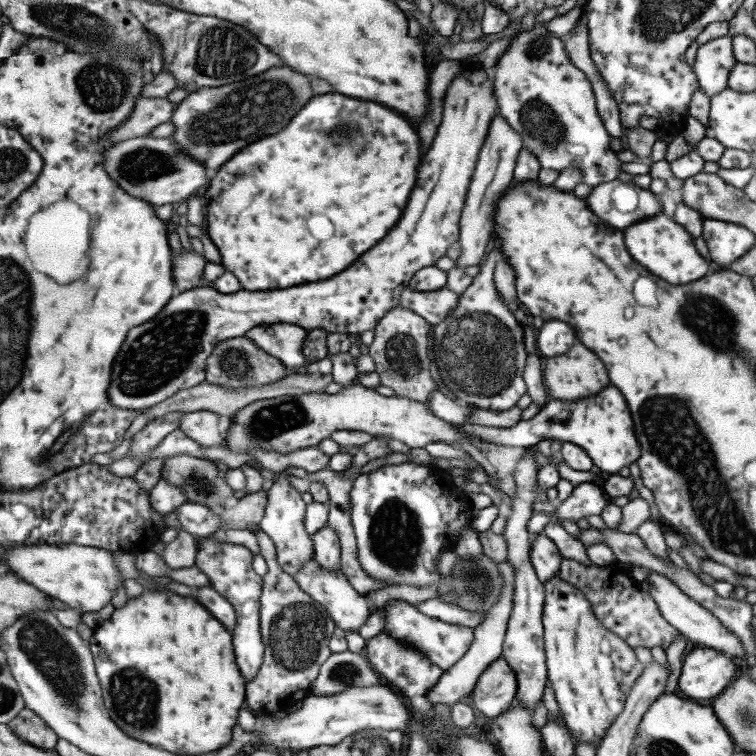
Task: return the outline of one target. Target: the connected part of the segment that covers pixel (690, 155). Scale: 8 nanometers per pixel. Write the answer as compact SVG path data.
M685 116L685 128L681 130L681 136L683 140L687 142L689 146L689 152L675 158L671 164L669 164L669 172L677 178L677 180L687 180L699 172L703 172L703 160L695 154L695 144L703 138L707 138L707 130L699 124L699 120L695 116Z

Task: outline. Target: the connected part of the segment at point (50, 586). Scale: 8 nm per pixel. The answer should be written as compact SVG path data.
M37 544L37 546L3 546L9 550L3 560L19 572L25 580L31 580L39 590L47 592L49 596L61 600L71 610L81 610L85 614L105 610L111 604L113 596L117 594L119 586L123 586L123 570L115 558L115 552L107 548L95 546L81 546L81 544Z

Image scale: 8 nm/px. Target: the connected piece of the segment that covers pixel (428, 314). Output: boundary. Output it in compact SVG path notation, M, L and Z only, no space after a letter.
M407 286L403 290L405 292L399 308L409 308L419 316L423 316L425 320L429 320L431 324L443 324L459 304L459 294L449 288L437 292L421 292Z

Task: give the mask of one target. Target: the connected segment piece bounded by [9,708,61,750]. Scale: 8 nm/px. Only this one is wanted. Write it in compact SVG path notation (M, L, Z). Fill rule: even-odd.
M25 708L13 722L9 722L15 732L19 734L21 740L37 746L37 748L45 748L45 750L55 750L57 740L61 738L43 716L39 716L35 710Z

